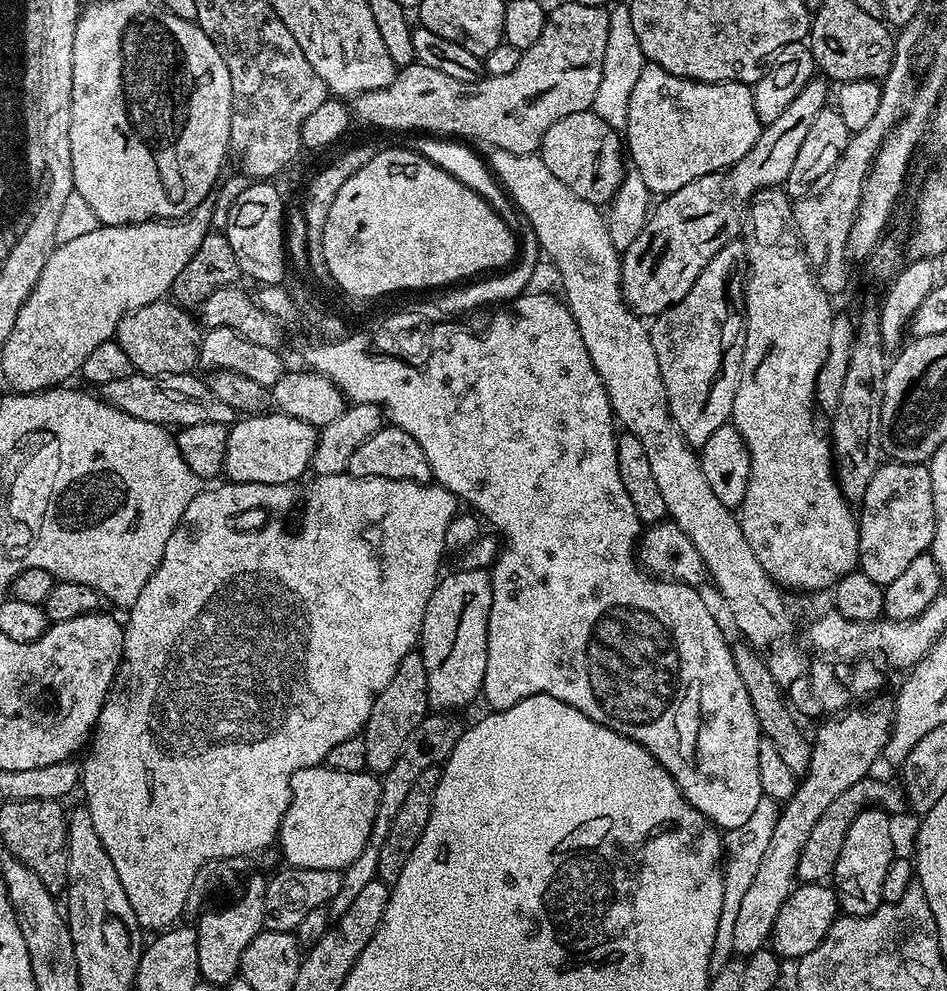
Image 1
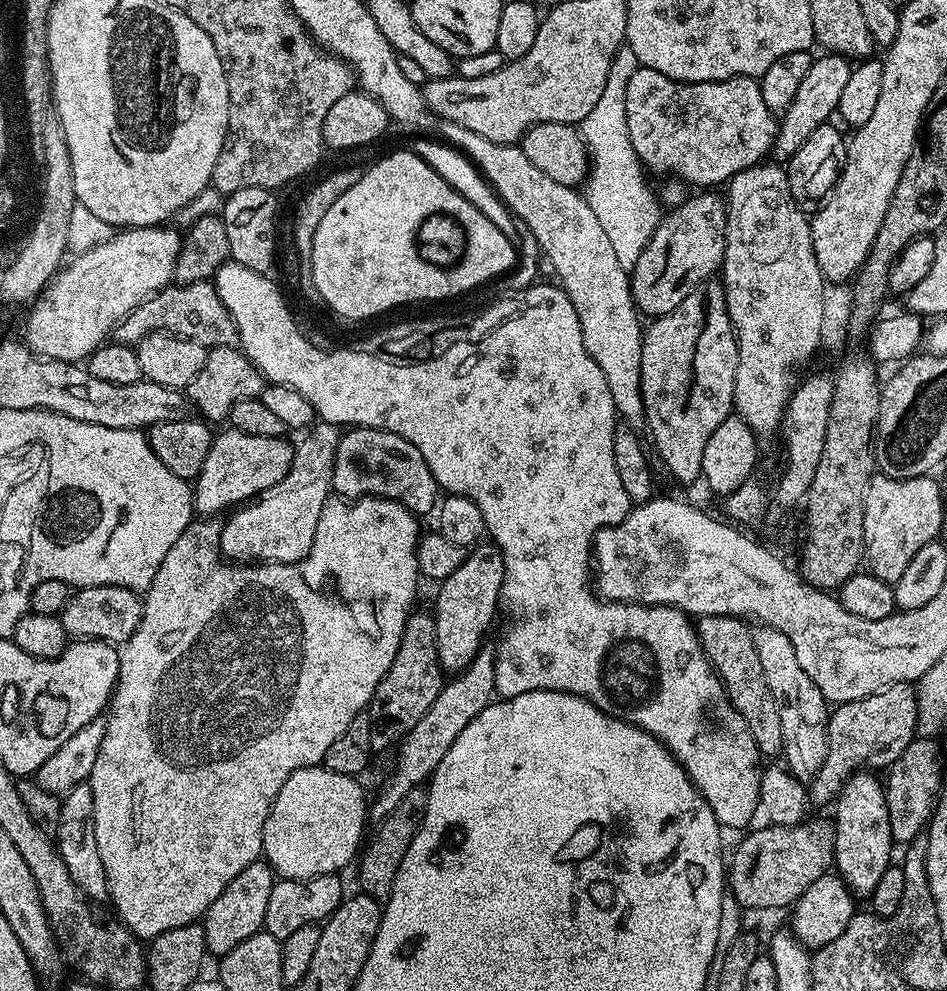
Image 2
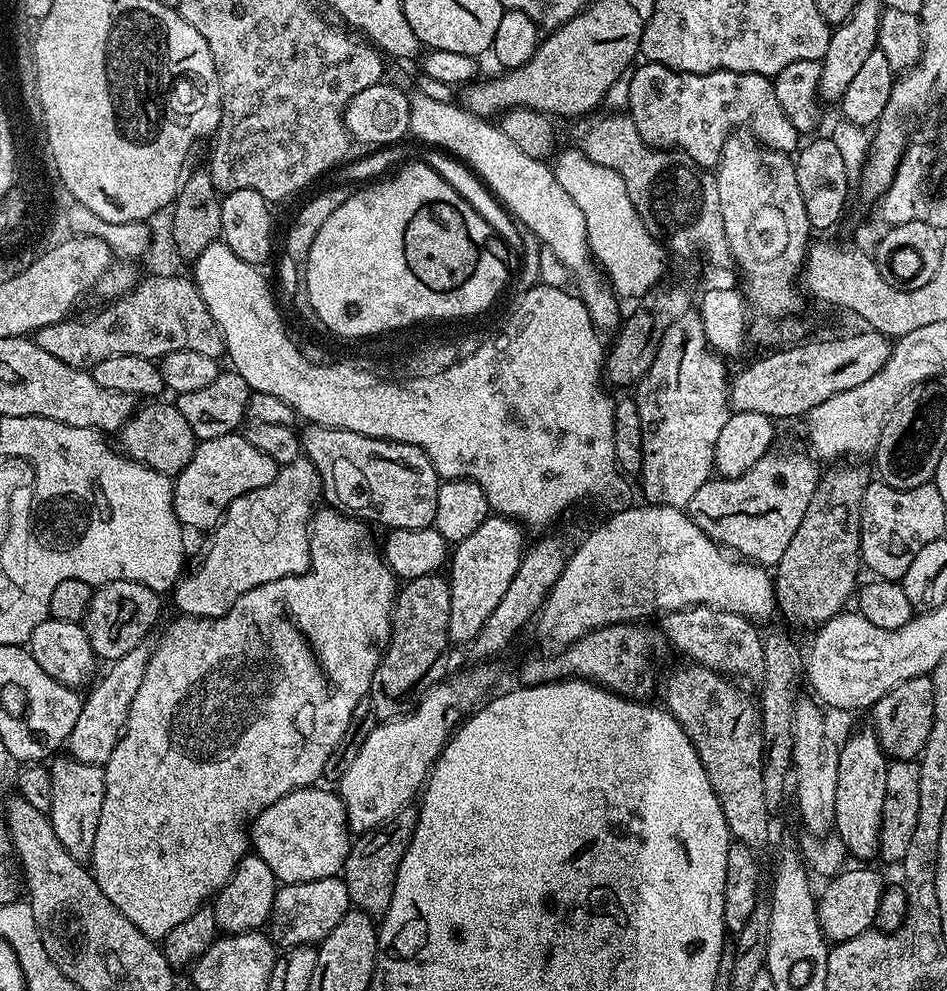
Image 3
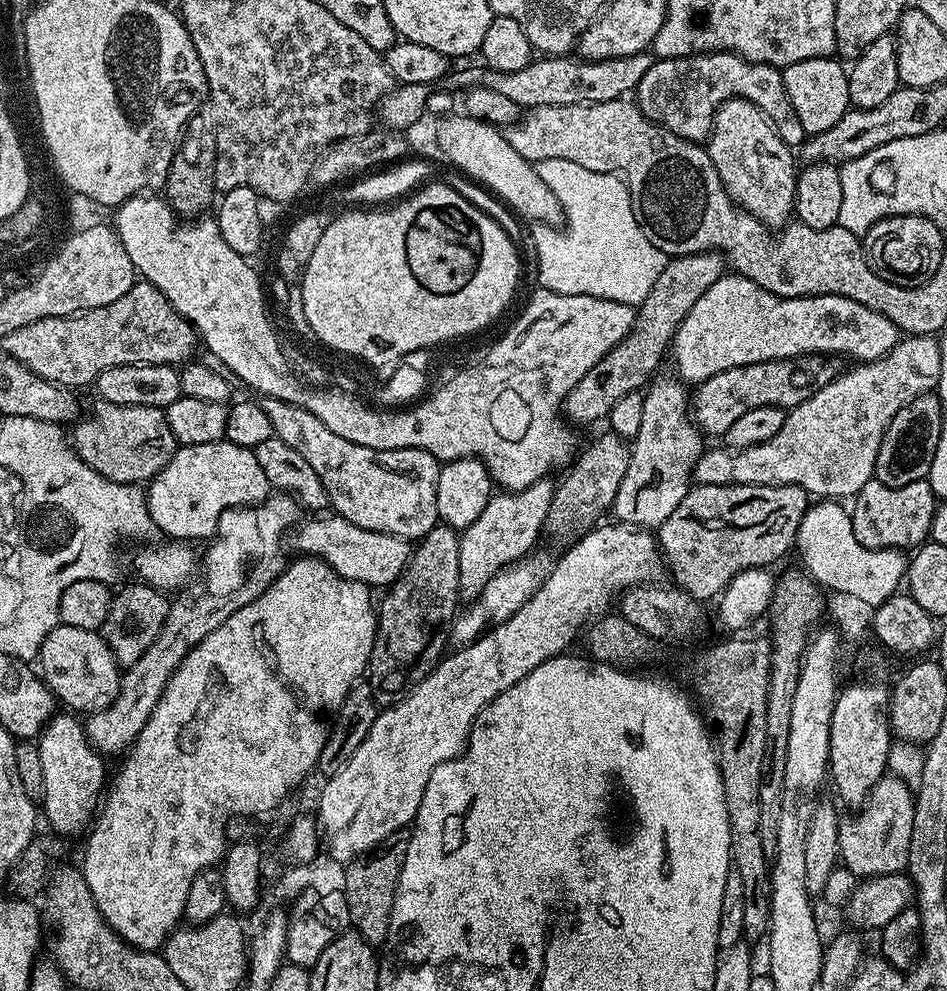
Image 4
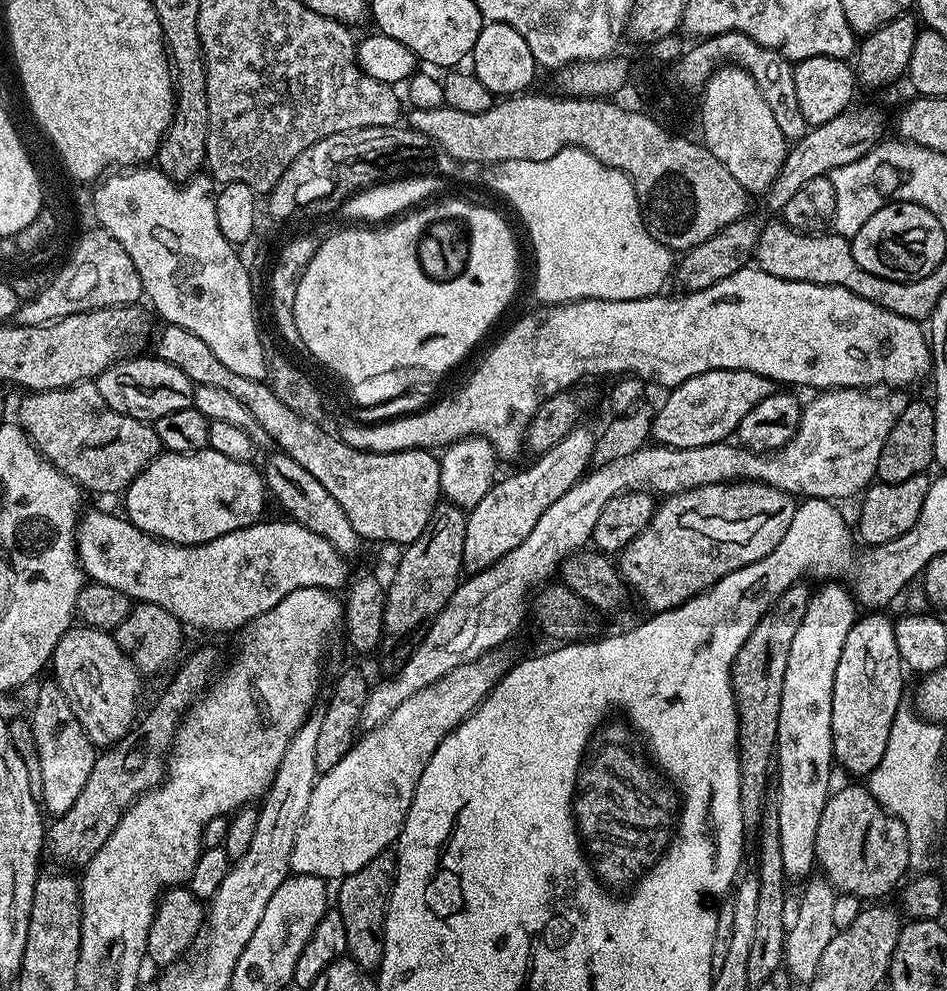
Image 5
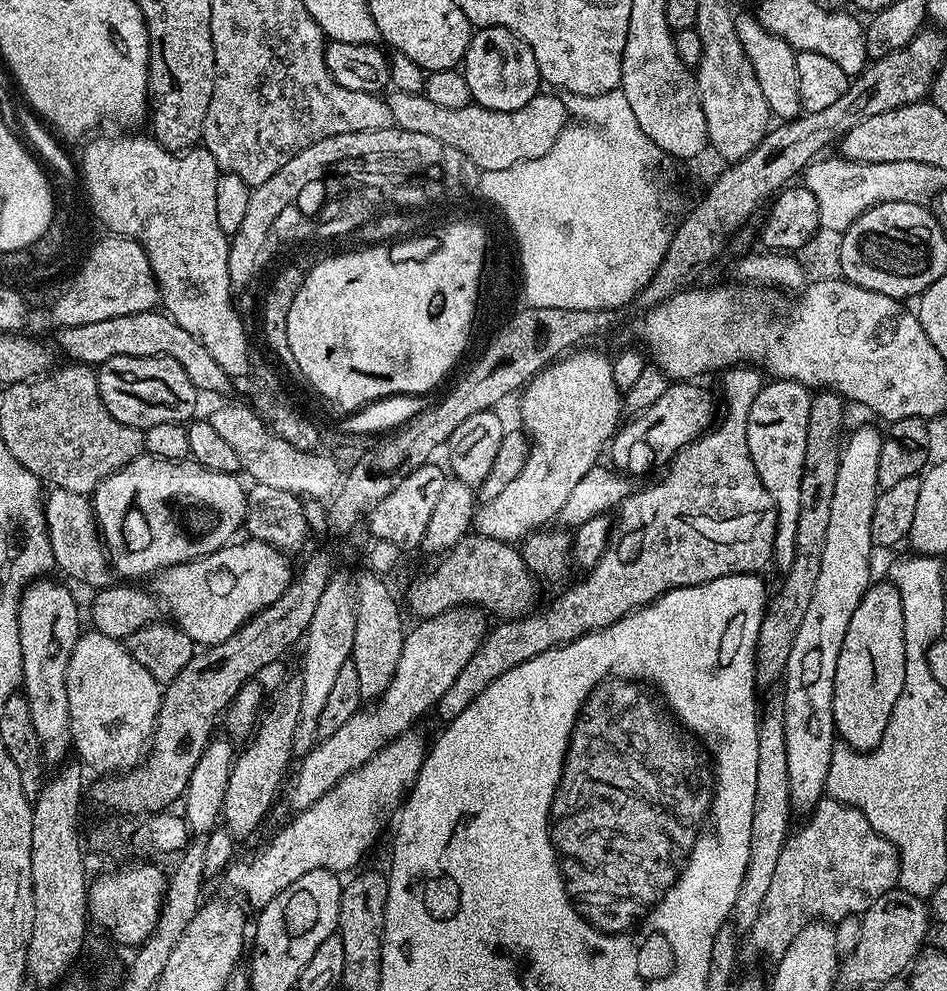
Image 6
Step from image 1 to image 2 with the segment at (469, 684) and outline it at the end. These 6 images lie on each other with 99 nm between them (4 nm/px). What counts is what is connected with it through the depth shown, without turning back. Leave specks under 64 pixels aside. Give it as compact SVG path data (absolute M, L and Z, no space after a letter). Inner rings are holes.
M481 542L465 555L462 566L454 570L446 579L439 581L440 593L436 596L436 649L440 666L448 674L459 674L468 666L470 662L479 654L482 645L485 643L484 635L488 632L488 627L492 624L492 619L497 619L498 605L500 603L500 591L502 590L502 578L504 577L504 563L502 554L491 542Z

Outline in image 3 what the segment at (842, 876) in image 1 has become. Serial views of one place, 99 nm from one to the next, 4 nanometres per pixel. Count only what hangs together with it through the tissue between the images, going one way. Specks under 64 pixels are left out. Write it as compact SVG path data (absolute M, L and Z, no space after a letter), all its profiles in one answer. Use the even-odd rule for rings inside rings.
M871 730L856 732L845 744L839 745L838 791L834 797L835 835L842 838L849 857L868 862L880 850L882 810L886 802L886 770L890 763L876 733Z

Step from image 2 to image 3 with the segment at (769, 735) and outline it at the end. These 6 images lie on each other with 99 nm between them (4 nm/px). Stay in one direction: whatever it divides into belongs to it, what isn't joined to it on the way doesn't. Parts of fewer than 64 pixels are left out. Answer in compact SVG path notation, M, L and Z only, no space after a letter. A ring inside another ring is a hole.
M695 604L694 606L690 606L689 608L679 608L678 610L674 610L673 612L665 612L663 613L662 619L664 620L660 624L660 628L664 631L664 636L669 640L670 643L673 644L674 647L677 648L678 651L684 655L684 658L687 658L691 663L700 664L703 668L712 668L715 672L721 674L727 674L732 678L740 678L736 676L752 676L754 677L761 671L761 668L764 665L764 641L762 639L762 632L759 632L757 625L753 623L753 621L746 619L744 616L739 616L738 614L734 614L733 612L727 612L726 610L718 610L717 608L711 608L710 606L706 606L705 604Z

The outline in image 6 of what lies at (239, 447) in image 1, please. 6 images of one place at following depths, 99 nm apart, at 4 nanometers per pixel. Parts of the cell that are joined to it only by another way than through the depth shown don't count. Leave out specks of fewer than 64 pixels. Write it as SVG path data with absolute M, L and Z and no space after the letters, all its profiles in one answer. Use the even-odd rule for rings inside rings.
M141 454L135 456L126 466L122 466L122 470L118 470L114 474L110 474L110 478L106 478L95 490L94 493L94 511L96 513L96 523L99 527L101 537L104 541L104 546L108 554L108 562L113 573L116 572L117 577L127 578L129 581L136 582L139 576L145 578L151 577L153 574L160 571L162 568L169 568L175 564L182 562L190 562L196 560L199 556L208 556L211 552L217 552L223 548L225 544L233 539L232 536L236 531L245 527L247 518L247 496L245 485L240 485L239 475L231 472L219 472L218 470L210 470L203 468L195 460L189 458L187 460L163 460L157 456L149 456Z

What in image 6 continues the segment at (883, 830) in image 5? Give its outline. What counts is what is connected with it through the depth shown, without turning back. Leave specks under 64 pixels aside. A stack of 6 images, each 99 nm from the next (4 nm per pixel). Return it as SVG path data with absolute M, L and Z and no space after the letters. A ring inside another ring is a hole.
M821 798L805 820L782 846L758 922L746 934L749 946L760 956L779 958L800 928L808 924L860 916L882 894L897 887L900 879L896 847L882 838L856 808Z

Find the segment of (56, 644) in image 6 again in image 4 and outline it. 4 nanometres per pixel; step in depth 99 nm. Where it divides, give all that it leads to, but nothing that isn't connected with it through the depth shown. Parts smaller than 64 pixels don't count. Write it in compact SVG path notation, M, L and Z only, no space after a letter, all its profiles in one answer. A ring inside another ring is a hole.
M53 715L38 737L42 754L42 775L46 785L46 794L42 801L42 816L43 819L44 816L48 819L48 824L52 827L49 829L53 833L69 838L68 836L78 835L80 831L83 833L97 815L98 805L106 788L105 757L93 748L84 733L83 723L75 715L60 715Z

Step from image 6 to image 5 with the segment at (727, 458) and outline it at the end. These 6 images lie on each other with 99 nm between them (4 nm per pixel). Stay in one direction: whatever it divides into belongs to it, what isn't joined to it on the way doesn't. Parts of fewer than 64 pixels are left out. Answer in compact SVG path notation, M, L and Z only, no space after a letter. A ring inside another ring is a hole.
M729 482L726 484L706 484L701 488L686 490L684 493L669 495L652 516L649 524L634 537L630 543L624 548L623 552L618 556L618 567L620 575L629 586L633 593L640 595L640 600L649 609L649 613L665 612L671 608L677 608L680 604L685 604L690 598L697 596L699 592L704 592L708 588L713 588L722 578L726 578L726 574L730 574L734 570L742 570L742 566L750 566L754 562L758 562L762 558L766 558L766 554L770 554L778 546L778 542L782 542L782 534L786 534L786 526L790 526L790 522L794 518L794 510L797 501L793 499L789 493L778 492L772 489L769 484L757 484L755 482Z

